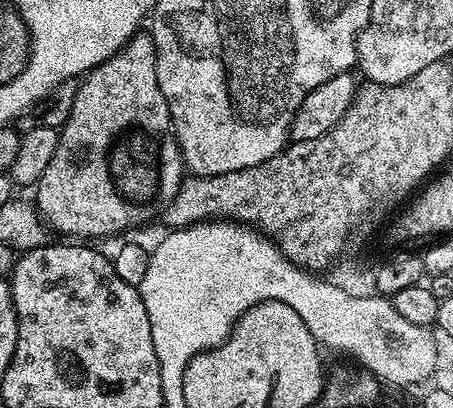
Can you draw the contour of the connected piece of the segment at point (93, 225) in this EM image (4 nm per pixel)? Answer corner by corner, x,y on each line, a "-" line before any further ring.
139,31
130,38
130,42
118,53
112,54
104,63
100,63
89,73
78,86
78,94
72,107
72,115
68,115
65,125
60,130
56,155
52,155
52,163
44,167
44,175
36,183
38,189
38,201
36,208
41,216
58,231
67,233
70,239
90,239
86,237
110,237
121,229
130,229
133,225
142,225
145,221
157,218
172,199
180,191
184,180
184,160
182,148
178,145
178,137
174,133
174,120
170,114
168,103
164,99
164,91
160,91
160,79
158,78
158,52
153,36
149,32

